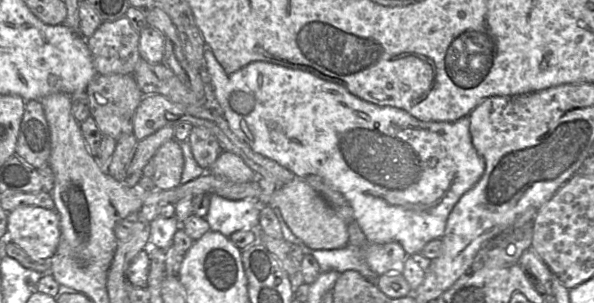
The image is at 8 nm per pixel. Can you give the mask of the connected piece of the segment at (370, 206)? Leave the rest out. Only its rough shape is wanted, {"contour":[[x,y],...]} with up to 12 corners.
{"contour":[[204,50],[254,152],[317,175],[367,244],[418,257],[485,172],[469,116],[421,120]]}

